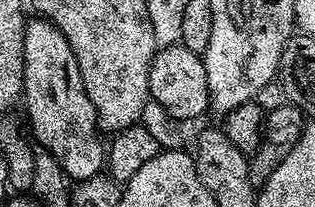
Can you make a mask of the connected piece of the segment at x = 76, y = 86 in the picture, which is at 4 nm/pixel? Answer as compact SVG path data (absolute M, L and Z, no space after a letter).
M36 16L33 19L33 22L31 19L24 28L22 106L28 109L26 122L30 127L31 137L38 143L39 149L54 156L69 180L81 182L101 173L106 166L106 146L103 141L100 143L99 136L101 137L101 135L98 133L96 125L94 104L90 104L90 96L86 96L86 88L82 84L82 76L78 72L78 60L74 60L74 52L66 40L66 36L62 36L62 32L58 32L56 25L49 22L47 18Z

